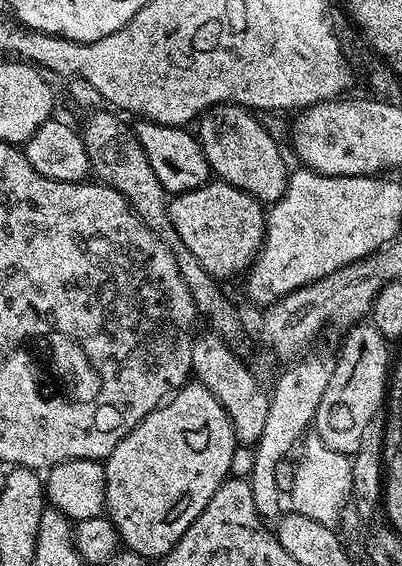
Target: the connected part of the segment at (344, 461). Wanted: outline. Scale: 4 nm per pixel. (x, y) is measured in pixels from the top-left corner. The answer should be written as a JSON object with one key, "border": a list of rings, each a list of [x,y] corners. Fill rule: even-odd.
{"border":[[[308,434],[300,444],[300,456],[297,457],[294,486],[288,493],[291,509],[308,518],[326,525],[335,525],[342,508],[347,507],[352,493],[351,457],[334,451],[322,442],[320,436]]]}

